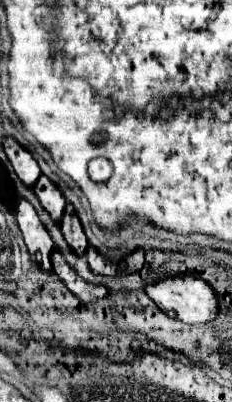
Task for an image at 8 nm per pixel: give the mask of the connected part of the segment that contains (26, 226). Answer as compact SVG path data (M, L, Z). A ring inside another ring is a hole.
M19 198L17 202L17 222L21 228L21 234L25 238L27 250L33 256L33 262L37 262L43 270L51 270L51 250L53 250L53 240L47 232L47 228L43 226L43 222L39 220L35 208L31 202Z

